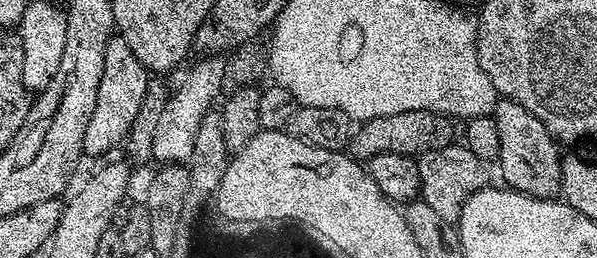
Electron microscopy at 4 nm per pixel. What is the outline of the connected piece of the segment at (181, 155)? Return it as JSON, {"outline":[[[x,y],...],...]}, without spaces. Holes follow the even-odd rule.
{"outline":[[[207,54],[187,72],[187,77],[179,84],[179,89],[172,91],[165,110],[158,119],[157,132],[153,137],[152,154],[156,161],[174,162],[186,165],[193,154],[193,138],[197,138],[197,126],[201,118],[212,111],[215,99],[220,99],[223,92],[224,57],[219,54]],[[219,96],[219,97],[218,97]]]}

